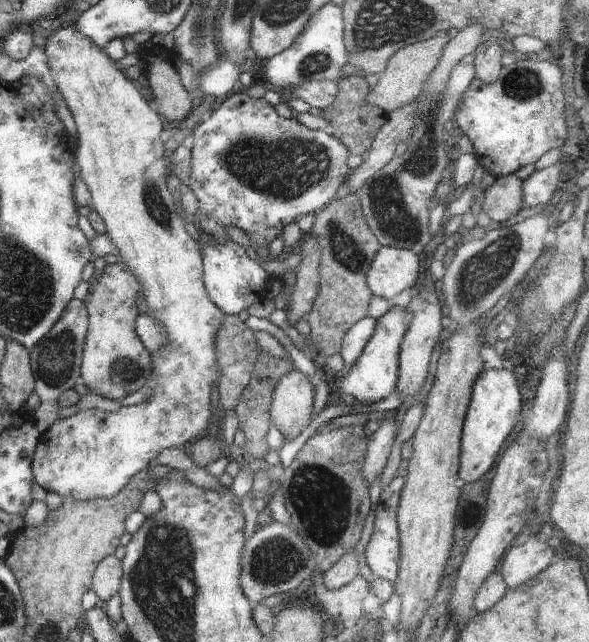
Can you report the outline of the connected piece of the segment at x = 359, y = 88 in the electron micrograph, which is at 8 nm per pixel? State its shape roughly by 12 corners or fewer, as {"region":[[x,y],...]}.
{"region":[[363,76],[341,78],[321,117],[356,155],[366,154],[382,127],[363,126],[372,88]]}

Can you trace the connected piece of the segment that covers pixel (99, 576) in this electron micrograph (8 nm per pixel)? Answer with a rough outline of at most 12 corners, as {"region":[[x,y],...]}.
{"region":[[108,556],[98,564],[91,590],[104,604],[119,594],[121,560]]}

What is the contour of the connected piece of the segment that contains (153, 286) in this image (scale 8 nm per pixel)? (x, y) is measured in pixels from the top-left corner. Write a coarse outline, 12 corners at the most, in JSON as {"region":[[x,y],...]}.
{"region":[[74,24],[43,47],[91,208],[167,332],[150,395],[56,420],[34,481],[108,499],[215,425],[216,332],[163,124]]}

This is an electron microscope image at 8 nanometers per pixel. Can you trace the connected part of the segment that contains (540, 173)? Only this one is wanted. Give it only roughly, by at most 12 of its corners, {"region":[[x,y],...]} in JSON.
{"region":[[558,164],[524,181],[523,208],[549,204],[561,179]]}

